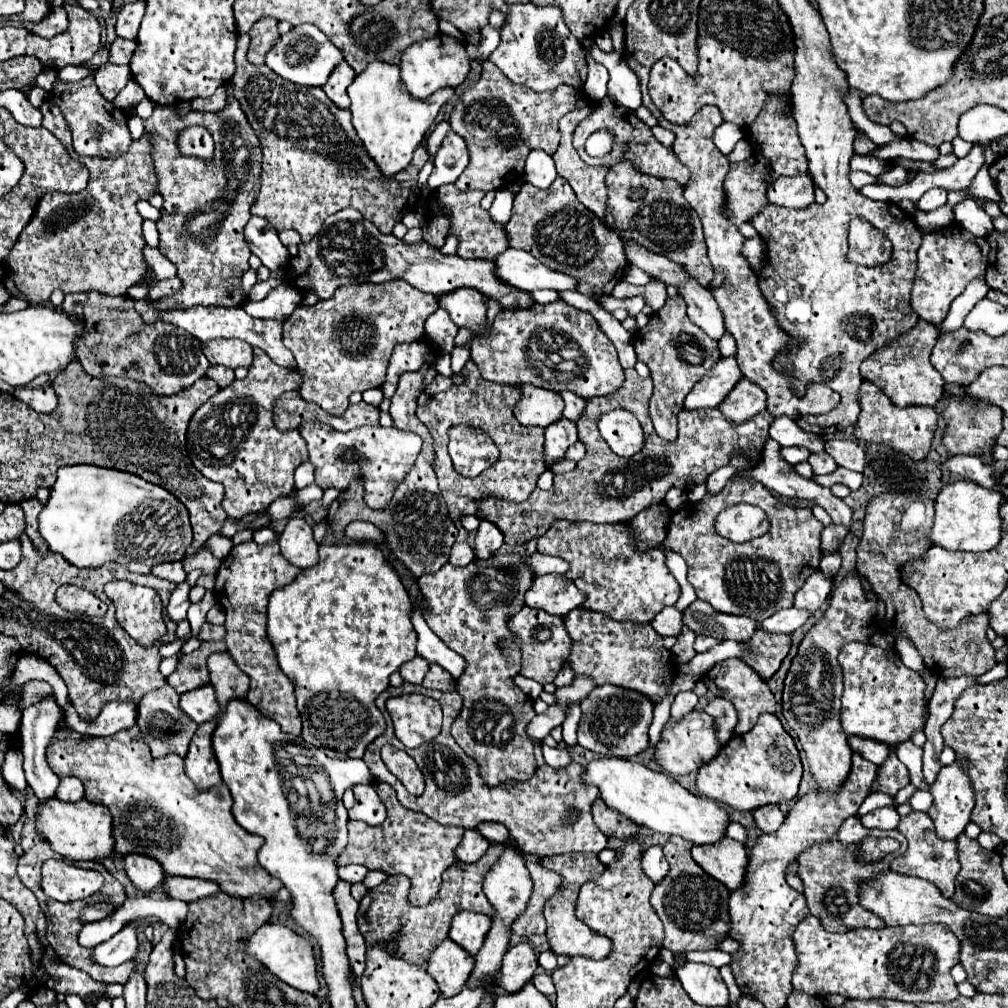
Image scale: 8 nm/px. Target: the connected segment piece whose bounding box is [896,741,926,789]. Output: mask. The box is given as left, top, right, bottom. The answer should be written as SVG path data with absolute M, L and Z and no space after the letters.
M906 741L896 747L896 755L908 767L910 783L916 789L926 789L926 783L922 779L922 749L916 747L912 741Z

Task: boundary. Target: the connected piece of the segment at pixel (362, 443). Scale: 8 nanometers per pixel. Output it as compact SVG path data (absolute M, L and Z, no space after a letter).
M306 421L298 431L308 443L310 463L316 467L316 485L322 489L334 487L344 493L350 489L352 481L360 479L364 487L364 503L370 509L388 507L394 491L406 479L420 453L420 437L396 427L358 427L342 433L318 421Z

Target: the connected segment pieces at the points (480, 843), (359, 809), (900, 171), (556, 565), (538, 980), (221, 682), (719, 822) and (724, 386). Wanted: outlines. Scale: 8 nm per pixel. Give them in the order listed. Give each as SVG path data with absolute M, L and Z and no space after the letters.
M466 829L460 845L456 847L456 857L464 863L474 863L486 853L488 845L488 839L482 837L476 829Z
M356 785L354 795L356 795L356 803L348 811L350 819L358 819L368 825L378 825L386 819L386 807L372 785Z
M892 167L884 175L880 175L878 181L880 183L888 183L888 185L902 185L902 183L907 183L910 177L914 177L912 171L906 170L903 167Z
M534 553L530 557L524 559L526 567L532 569L532 575L546 575L546 573L568 573L570 565L560 559L560 557L552 557L552 555L542 555L542 553Z
M548 973L536 975L532 981L534 981L534 985L538 987L538 991L542 991L544 995L552 995L552 993L556 993L554 983L552 983L552 979L550 979L550 975L548 975Z
M228 651L212 653L208 657L208 671L210 671L210 681L216 687L220 707L226 707L230 699L246 697L246 691L250 687L250 677L238 669L234 657L230 657Z
M596 757L586 765L582 783L596 785L600 791L600 799L610 809L656 833L678 835L696 845L706 845L720 841L728 827L728 815L718 803L712 803L706 797L692 795L670 775L652 771L642 763L618 757Z
M736 355L722 357L720 363L714 365L710 373L706 373L700 379L700 383L696 383L692 391L686 395L684 409L692 411L692 409L718 407L724 401L724 397L732 391L734 383L738 383L740 379L742 379L742 369L736 361Z

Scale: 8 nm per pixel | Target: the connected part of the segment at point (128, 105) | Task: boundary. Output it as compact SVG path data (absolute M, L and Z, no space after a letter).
M130 81L130 83L116 95L116 99L112 101L112 107L122 109L122 111L130 111L130 109L136 107L142 99L146 99L142 87L138 87L138 83Z

